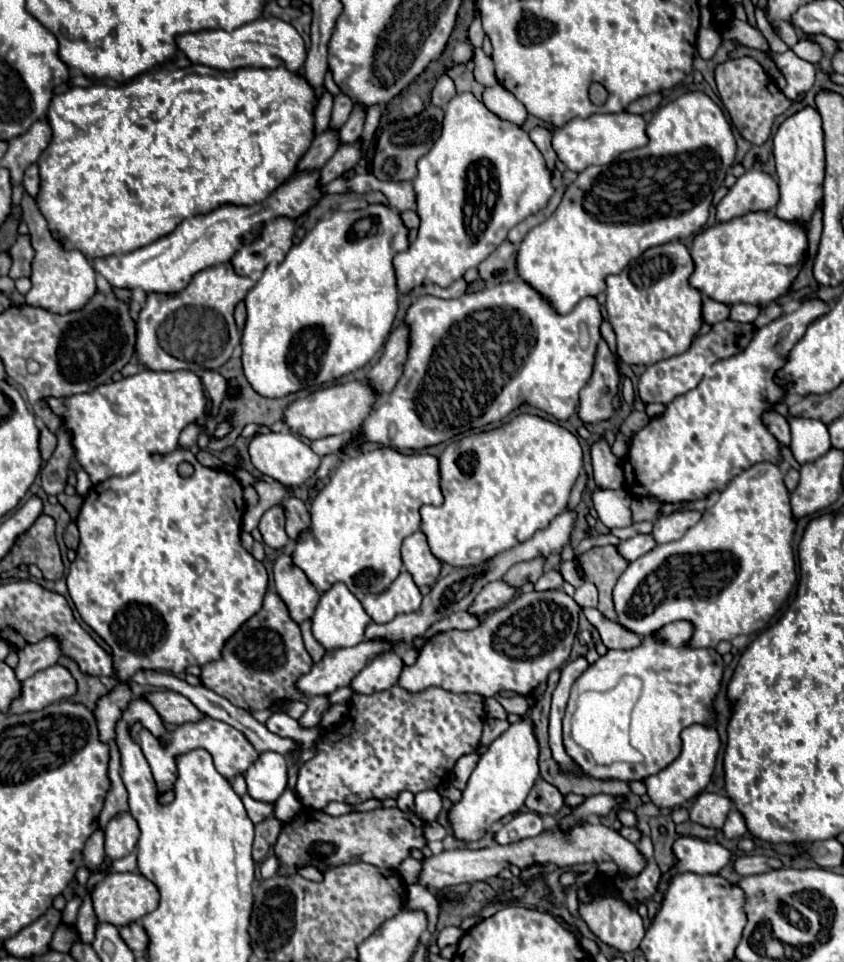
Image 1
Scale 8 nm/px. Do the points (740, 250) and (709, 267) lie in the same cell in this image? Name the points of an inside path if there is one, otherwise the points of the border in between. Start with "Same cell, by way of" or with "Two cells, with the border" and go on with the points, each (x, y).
Same cell, by way of (734, 272)

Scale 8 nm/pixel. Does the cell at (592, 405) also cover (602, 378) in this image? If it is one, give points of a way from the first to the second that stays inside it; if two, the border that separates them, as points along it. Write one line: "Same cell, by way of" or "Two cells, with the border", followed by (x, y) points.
Same cell, by way of (594, 392)

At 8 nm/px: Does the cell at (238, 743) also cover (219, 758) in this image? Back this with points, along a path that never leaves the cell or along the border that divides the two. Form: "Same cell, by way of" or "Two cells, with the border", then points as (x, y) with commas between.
Same cell, by way of (228, 752)

